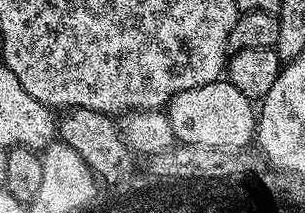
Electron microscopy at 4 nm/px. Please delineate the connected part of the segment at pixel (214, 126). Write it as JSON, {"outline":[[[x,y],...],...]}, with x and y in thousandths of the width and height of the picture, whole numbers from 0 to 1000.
{"outline":[[[715,376],[587,432],[554,474],[548,531],[570,653],[610,685],[800,709],[813,690],[803,681],[833,662],[843,620],[833,484],[748,376]]]}

